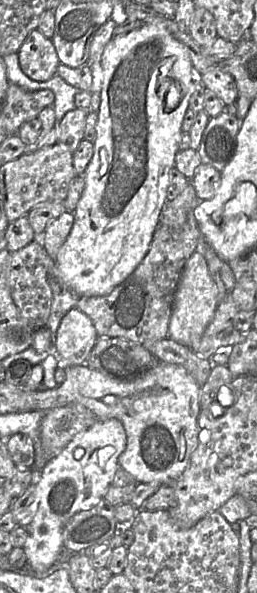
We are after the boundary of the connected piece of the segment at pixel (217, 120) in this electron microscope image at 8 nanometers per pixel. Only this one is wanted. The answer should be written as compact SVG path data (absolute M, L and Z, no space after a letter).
M222 112L210 118L196 149L201 163L221 172L233 154L239 128L236 115Z

